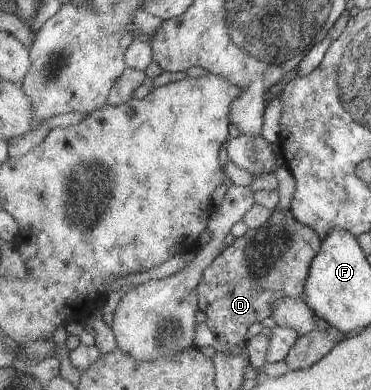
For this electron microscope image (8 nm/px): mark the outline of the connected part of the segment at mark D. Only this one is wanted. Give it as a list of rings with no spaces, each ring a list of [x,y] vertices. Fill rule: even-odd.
[[[274,209],[271,220],[263,225],[259,236],[247,232],[241,237],[236,237],[205,270],[201,284],[197,288],[197,294],[200,295],[200,310],[206,315],[205,322],[217,340],[224,344],[247,342],[247,329],[255,322],[272,316],[275,302],[281,302],[281,298],[305,298],[309,273],[312,272],[313,260],[320,253],[321,245],[320,234],[311,226],[301,224],[292,210],[285,212]]]

